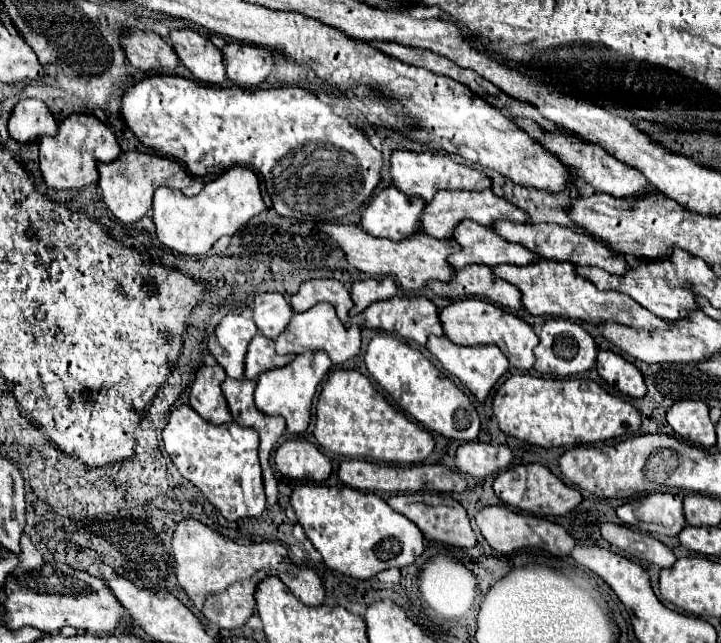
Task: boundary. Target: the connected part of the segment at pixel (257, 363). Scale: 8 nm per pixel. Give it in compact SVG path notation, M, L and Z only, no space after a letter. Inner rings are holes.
M256 335L250 345L248 345L248 353L246 353L246 367L244 367L244 375L248 379L256 379L260 373L268 371L268 369L276 369L282 367L286 363L292 361L292 355L276 355L274 351L274 341L266 339L262 335Z

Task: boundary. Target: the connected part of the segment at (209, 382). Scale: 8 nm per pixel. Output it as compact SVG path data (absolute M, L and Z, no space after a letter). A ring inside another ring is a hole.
M204 365L196 371L194 383L188 393L190 407L214 425L222 425L222 423L232 421L228 403L220 391L220 383L224 379L226 379L226 373L220 365L212 365L212 367Z

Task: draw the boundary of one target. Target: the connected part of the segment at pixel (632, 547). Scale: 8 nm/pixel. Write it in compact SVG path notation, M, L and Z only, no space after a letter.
M602 523L600 531L602 531L602 539L606 539L610 545L618 547L620 551L632 557L650 561L658 567L670 567L676 561L676 555L664 543L638 529L630 529L614 523Z

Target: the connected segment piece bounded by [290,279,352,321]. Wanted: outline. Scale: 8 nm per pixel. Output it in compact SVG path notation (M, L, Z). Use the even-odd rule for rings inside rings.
M310 279L306 281L296 295L292 295L290 305L294 311L308 311L316 303L326 301L336 307L340 321L348 319L348 311L352 309L352 299L346 287L336 279Z

